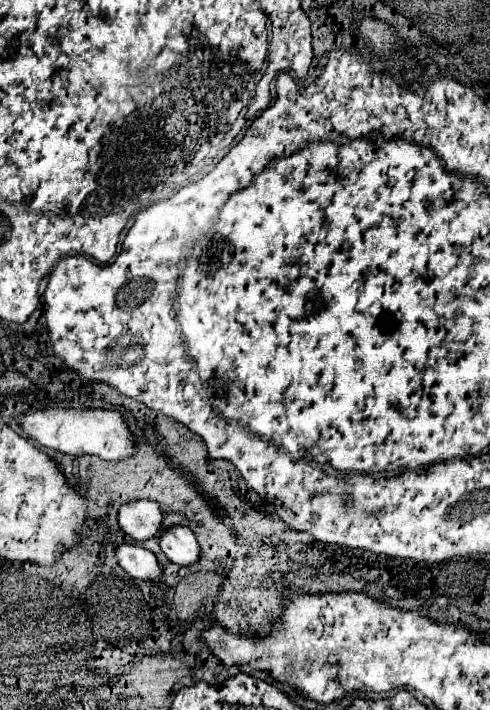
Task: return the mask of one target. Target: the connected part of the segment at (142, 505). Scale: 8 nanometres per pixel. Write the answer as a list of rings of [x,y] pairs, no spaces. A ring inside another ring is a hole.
[[[137,499],[119,507],[119,527],[137,543],[151,539],[161,531],[161,511],[155,501]]]

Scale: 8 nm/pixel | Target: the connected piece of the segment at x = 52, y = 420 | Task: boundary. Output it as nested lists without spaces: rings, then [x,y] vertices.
[[[47,407],[29,411],[17,417],[17,423],[31,435],[37,443],[69,453],[69,455],[97,455],[107,461],[119,461],[135,453],[135,441],[129,435],[129,429],[119,411],[105,411],[105,409],[63,409],[63,407]]]

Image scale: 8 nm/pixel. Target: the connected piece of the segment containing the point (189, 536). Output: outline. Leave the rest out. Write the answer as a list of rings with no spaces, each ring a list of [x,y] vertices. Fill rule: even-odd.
[[[169,527],[161,533],[159,547],[165,557],[177,565],[191,565],[199,559],[199,543],[189,527]]]

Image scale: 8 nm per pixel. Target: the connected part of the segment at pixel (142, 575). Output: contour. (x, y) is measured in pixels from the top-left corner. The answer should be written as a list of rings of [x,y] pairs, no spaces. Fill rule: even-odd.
[[[117,545],[115,547],[115,557],[117,563],[131,575],[131,577],[139,577],[139,579],[157,579],[161,577],[161,569],[157,563],[157,557],[139,547],[139,545]]]

